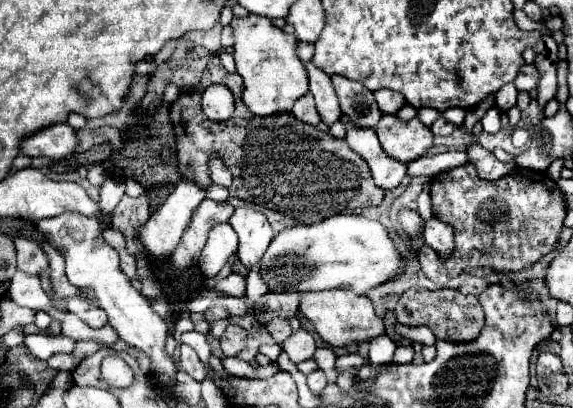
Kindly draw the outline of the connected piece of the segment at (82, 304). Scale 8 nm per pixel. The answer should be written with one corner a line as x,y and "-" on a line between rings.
74,296
74,298
68,300
66,308
68,308
70,312
74,312
80,320
84,320
84,322
86,322
88,326
92,326
92,328
102,328
102,326
108,322
104,310
100,310
100,308
96,306
96,302
88,302
86,298

